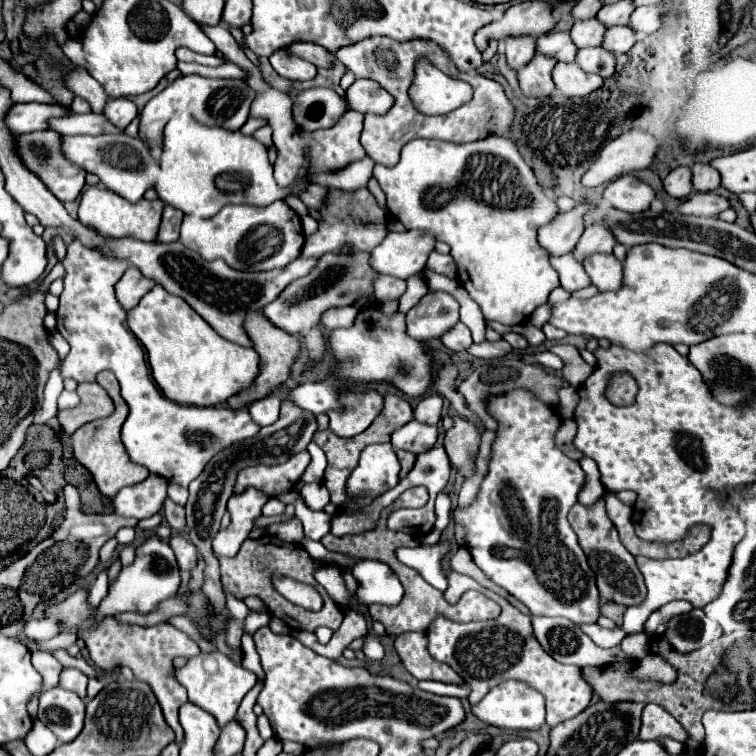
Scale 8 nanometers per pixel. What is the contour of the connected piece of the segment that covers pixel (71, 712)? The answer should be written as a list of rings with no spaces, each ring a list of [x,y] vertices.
[[[57,686],[41,694],[37,720],[41,720],[59,742],[71,742],[83,728],[85,702],[75,692]]]

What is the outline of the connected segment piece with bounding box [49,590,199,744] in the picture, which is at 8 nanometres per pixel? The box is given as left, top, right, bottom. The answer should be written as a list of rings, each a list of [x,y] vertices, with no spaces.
[[[79,590],[69,600],[49,608],[49,616],[59,618],[61,622],[65,622],[67,628],[71,628],[71,626],[79,628],[79,636],[85,638],[95,666],[99,666],[101,670],[115,670],[117,666],[129,666],[137,680],[147,682],[153,688],[153,692],[161,704],[161,710],[165,714],[167,724],[175,732],[175,742],[177,744],[183,742],[183,728],[179,724],[177,712],[179,712],[179,706],[188,701],[188,697],[185,688],[181,688],[177,684],[177,680],[173,678],[171,672],[173,672],[173,658],[175,656],[191,658],[191,656],[199,654],[197,642],[193,642],[185,632],[177,630],[175,626],[171,626],[167,622],[157,624],[157,626],[149,626],[149,628],[143,628],[137,624],[131,626],[131,624],[115,622],[113,618],[105,618],[99,626],[95,622],[87,622],[87,618],[91,616],[91,612],[87,612],[87,590]]]

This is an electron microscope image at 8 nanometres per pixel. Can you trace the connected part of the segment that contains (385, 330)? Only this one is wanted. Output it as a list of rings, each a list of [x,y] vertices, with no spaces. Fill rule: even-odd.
[[[375,304],[367,312],[361,310],[351,328],[333,330],[329,340],[333,354],[339,360],[339,376],[345,380],[355,380],[363,384],[387,380],[409,396],[425,394],[425,390],[433,382],[433,366],[429,354],[425,352],[425,344],[417,344],[417,340],[405,334],[405,316],[399,312],[393,318],[387,318]],[[365,322],[371,324],[371,332],[365,332]]]

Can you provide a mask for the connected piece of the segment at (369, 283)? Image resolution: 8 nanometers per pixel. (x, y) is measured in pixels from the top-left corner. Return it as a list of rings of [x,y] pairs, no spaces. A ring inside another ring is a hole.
[[[357,252],[351,256],[325,254],[319,258],[317,268],[309,276],[289,284],[281,292],[281,296],[263,310],[265,318],[271,324],[277,324],[277,328],[289,332],[291,336],[307,334],[313,326],[319,324],[321,314],[325,310],[337,308],[337,306],[349,306],[359,296],[371,296],[375,276],[377,276],[377,272],[373,272],[373,268],[369,266],[369,254],[365,254],[365,252]]]

